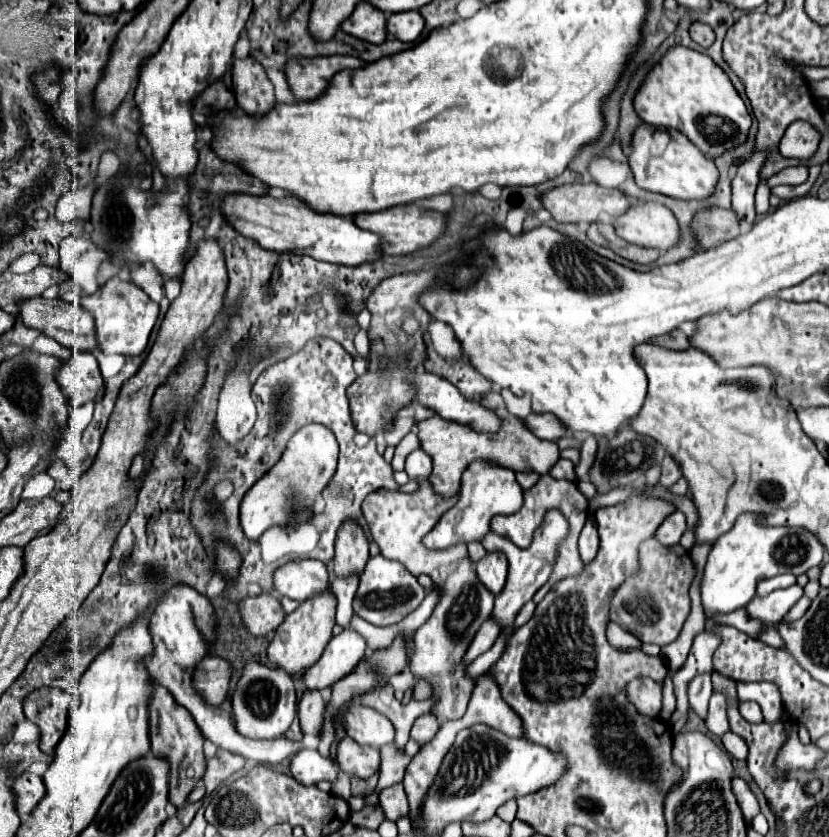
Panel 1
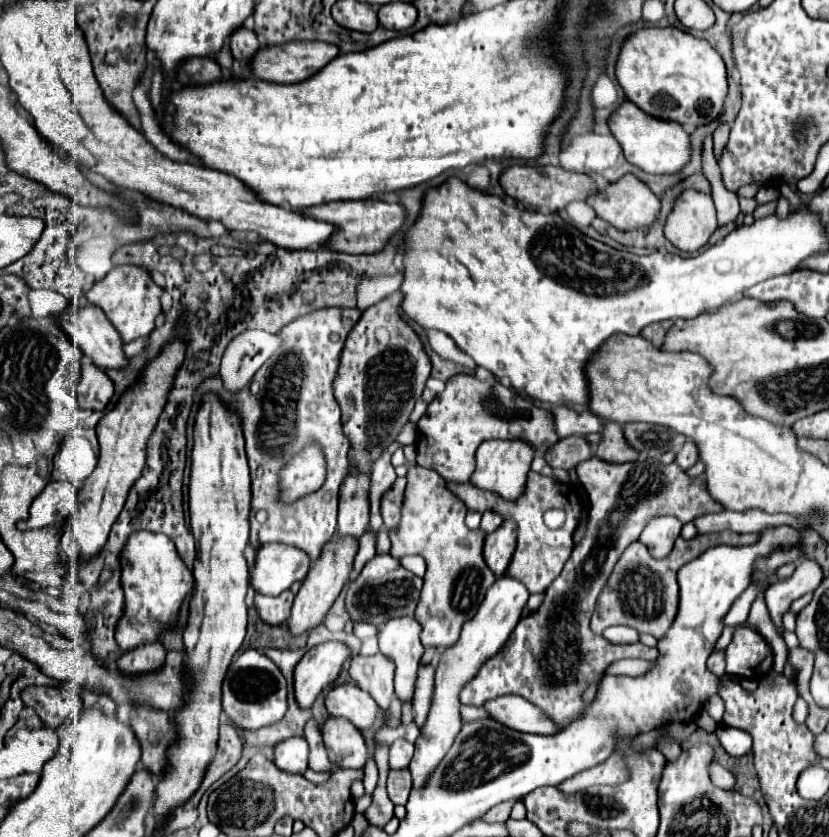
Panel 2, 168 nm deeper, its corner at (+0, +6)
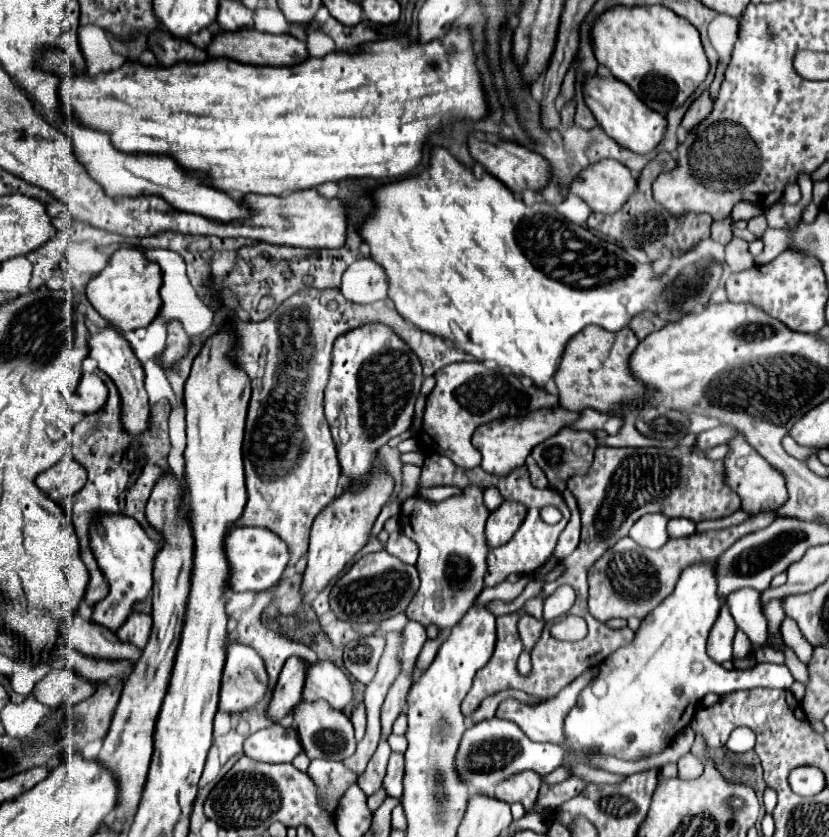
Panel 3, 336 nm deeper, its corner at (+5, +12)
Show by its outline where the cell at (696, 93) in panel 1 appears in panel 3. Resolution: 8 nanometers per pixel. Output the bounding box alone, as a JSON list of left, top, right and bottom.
[592,6,708,114]

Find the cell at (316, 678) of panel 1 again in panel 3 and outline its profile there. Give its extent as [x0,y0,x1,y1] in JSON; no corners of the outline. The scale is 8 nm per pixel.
[266,656,306,722]

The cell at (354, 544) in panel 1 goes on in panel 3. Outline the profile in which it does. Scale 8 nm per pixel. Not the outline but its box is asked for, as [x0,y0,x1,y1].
[324,324,422,482]

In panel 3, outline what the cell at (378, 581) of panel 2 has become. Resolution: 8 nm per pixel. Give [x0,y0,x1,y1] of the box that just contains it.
[330,550,418,622]

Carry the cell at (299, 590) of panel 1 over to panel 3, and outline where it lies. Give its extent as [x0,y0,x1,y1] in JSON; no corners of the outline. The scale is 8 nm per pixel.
[224,526,288,592]

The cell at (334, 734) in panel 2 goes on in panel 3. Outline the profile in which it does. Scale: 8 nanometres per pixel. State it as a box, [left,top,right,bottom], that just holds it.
[292,700,356,760]

